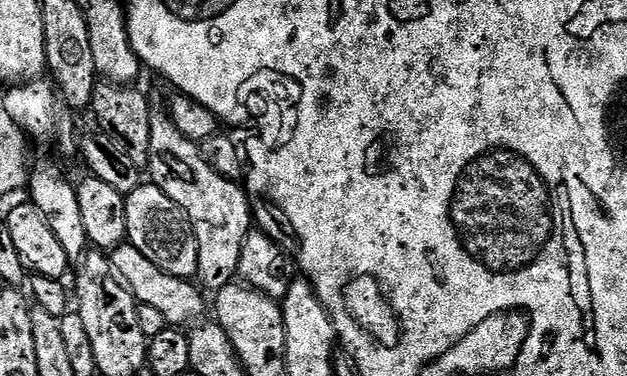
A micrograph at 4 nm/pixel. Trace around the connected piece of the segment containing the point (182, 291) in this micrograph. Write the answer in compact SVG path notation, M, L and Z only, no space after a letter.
M128 242L112 249L111 259L119 278L123 278L138 304L146 304L161 311L166 325L193 326L204 317L201 316L205 312L205 300L201 297L203 292L192 279L173 277L167 271L159 269L142 251Z

